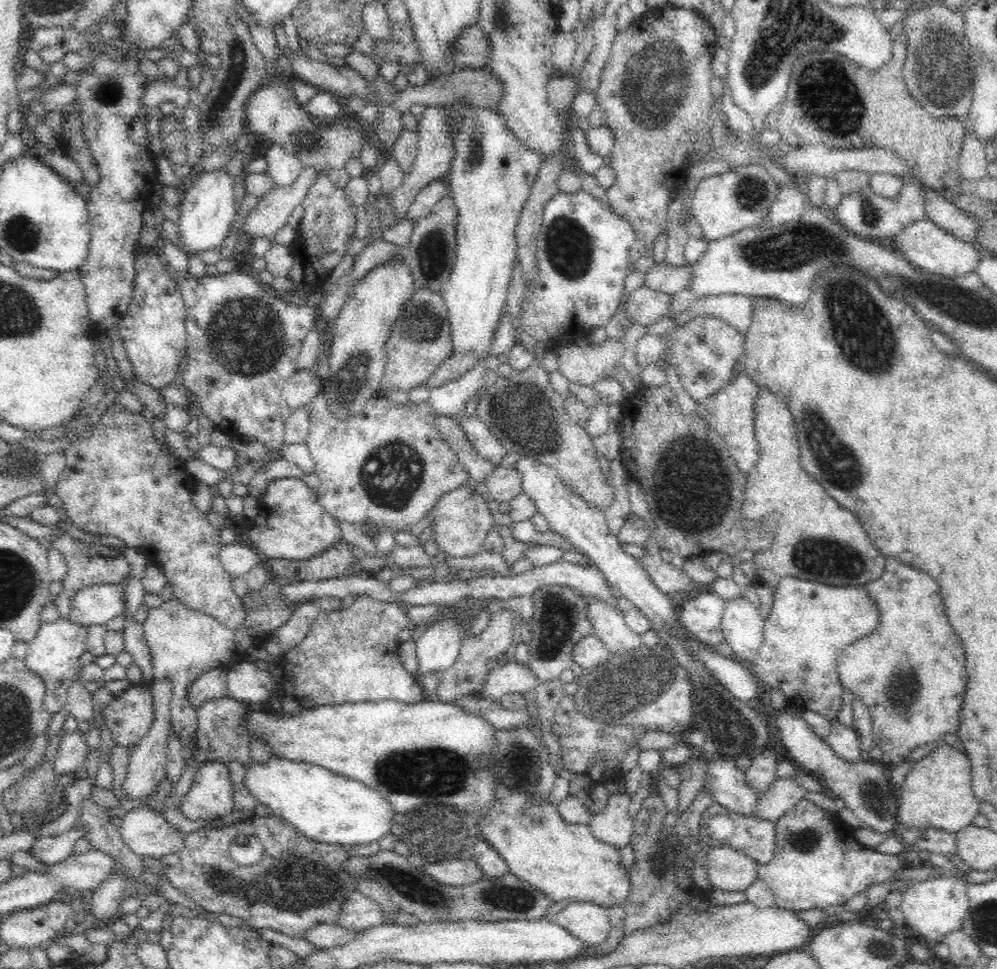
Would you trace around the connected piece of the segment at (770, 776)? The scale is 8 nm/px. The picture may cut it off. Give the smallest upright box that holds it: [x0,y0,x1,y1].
[745,748,779,793]

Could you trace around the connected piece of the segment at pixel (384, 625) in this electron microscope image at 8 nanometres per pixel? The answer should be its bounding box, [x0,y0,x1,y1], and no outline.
[282,596,427,709]

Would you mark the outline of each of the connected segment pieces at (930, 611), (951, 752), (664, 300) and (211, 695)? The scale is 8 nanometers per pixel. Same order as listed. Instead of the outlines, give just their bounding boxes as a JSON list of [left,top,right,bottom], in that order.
[[838,558,967,769],[897,742,981,834],[619,286,670,328],[186,668,227,710]]

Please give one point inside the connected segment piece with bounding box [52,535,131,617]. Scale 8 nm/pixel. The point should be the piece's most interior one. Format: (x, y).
(88, 564)

